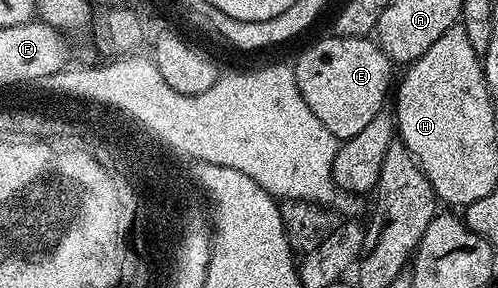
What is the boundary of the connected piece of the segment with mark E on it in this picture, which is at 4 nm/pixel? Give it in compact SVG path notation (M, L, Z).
M326 35L326 40L317 40L301 57L297 64L292 65L293 73L299 86L299 94L303 94L303 102L331 130L331 134L336 136L338 141L344 142L359 134L371 118L375 118L386 107L385 95L390 95L391 80L389 84L389 67L391 61L386 56L381 45L366 37L337 37Z

